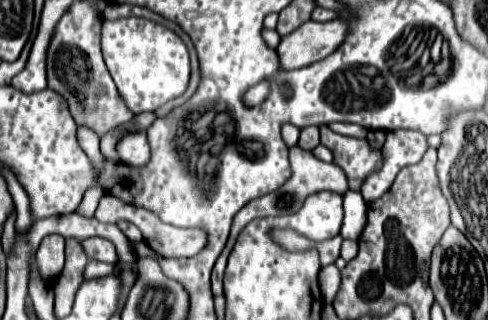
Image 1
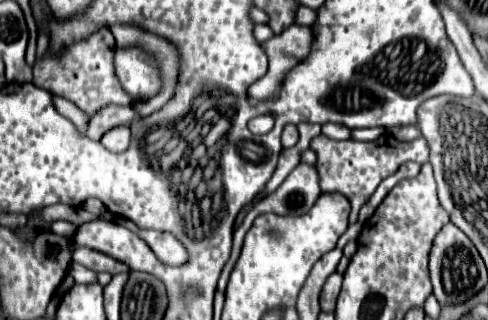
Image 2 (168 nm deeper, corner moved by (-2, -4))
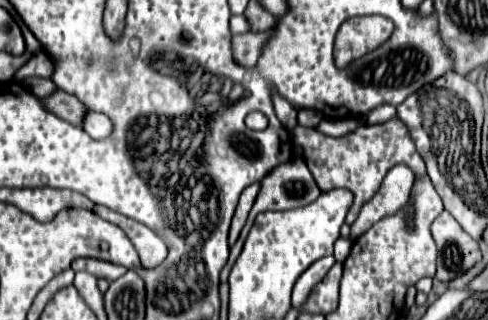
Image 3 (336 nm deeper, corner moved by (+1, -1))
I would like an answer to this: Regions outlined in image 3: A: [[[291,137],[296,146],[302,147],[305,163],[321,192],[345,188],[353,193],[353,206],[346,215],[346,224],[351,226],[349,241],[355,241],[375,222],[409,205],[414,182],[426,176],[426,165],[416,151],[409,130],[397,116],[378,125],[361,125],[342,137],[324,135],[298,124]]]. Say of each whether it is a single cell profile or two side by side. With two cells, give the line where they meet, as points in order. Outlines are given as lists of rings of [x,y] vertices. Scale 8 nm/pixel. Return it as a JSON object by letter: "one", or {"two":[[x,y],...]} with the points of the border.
{"A":{"two":[[416,178],[403,163],[396,164],[384,176],[373,196],[360,208],[352,225]]}}

